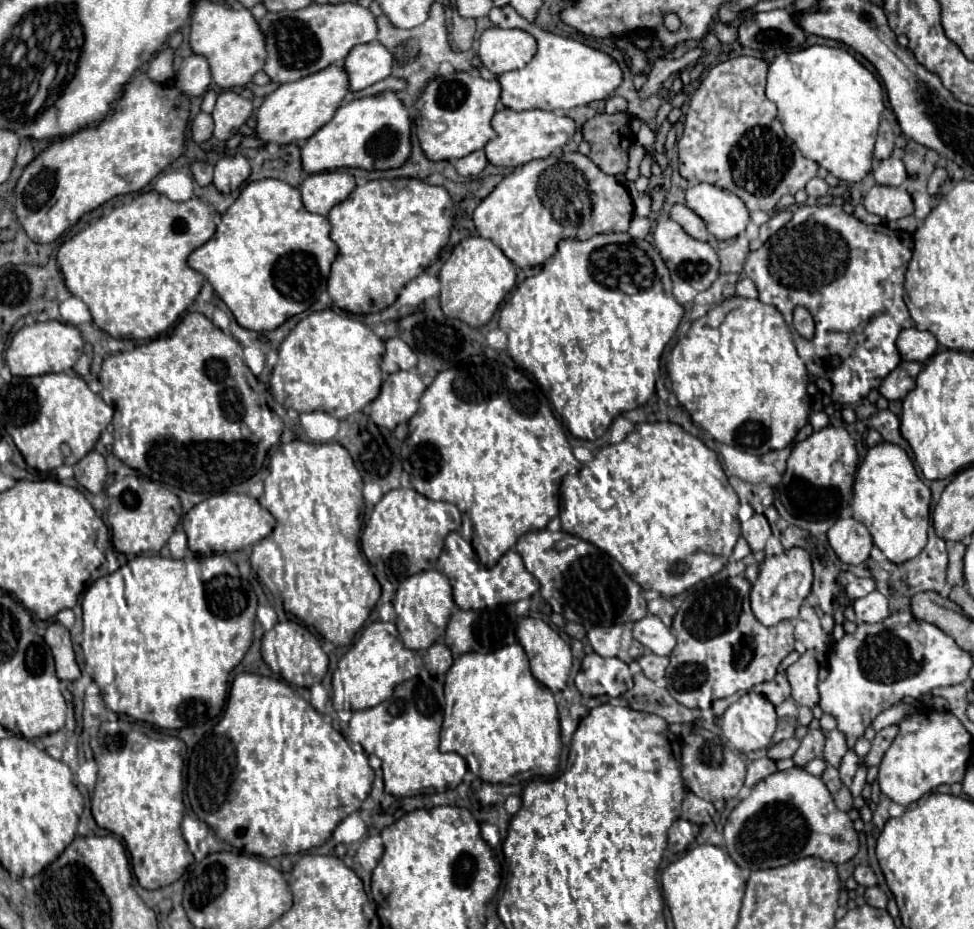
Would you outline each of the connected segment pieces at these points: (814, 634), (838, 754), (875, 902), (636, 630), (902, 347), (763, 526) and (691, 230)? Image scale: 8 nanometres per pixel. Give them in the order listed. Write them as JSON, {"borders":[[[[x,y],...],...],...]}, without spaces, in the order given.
{"borders":[[[[803,605],[795,623],[795,651],[805,653],[807,649],[817,651],[817,659],[825,659],[827,643],[819,623],[819,615],[811,605]]],[[[837,729],[829,731],[827,733],[827,743],[825,743],[825,751],[823,751],[823,759],[833,765],[833,767],[839,767],[843,755],[847,751],[847,743],[845,743],[845,735]]],[[[867,887],[865,889],[865,901],[871,907],[887,907],[887,895],[879,887]]],[[[651,613],[633,625],[633,637],[655,655],[669,655],[675,647],[675,637],[669,627]]],[[[915,327],[903,329],[897,339],[897,349],[905,361],[925,363],[937,351],[937,339],[929,331],[919,331]]],[[[753,515],[749,521],[741,523],[741,535],[747,539],[751,551],[761,551],[765,547],[765,541],[771,537],[771,529],[769,523],[765,519],[765,515]]],[[[675,205],[671,209],[671,219],[677,221],[691,237],[695,237],[699,241],[709,241],[709,231],[707,231],[703,219],[697,213],[693,213],[689,207]]]]}

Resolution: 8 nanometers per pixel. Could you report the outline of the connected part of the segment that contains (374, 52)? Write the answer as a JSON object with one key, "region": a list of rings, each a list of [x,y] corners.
{"region":[[[377,41],[355,45],[345,59],[351,91],[363,91],[365,87],[389,77],[391,69],[393,55]]]}

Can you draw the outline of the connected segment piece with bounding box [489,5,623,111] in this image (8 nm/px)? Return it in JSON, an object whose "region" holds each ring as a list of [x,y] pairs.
{"region":[[[511,5],[493,7],[489,11],[489,19],[495,27],[519,27],[531,31],[539,45],[535,57],[523,69],[501,73],[497,77],[503,89],[501,101],[505,107],[513,111],[525,111],[525,109],[555,111],[555,109],[573,109],[579,105],[589,105],[593,101],[611,97],[613,91],[623,83],[623,71],[611,55],[597,51],[581,41],[545,33],[535,25],[531,25],[529,29],[529,23],[521,15],[517,15],[517,11]]]}

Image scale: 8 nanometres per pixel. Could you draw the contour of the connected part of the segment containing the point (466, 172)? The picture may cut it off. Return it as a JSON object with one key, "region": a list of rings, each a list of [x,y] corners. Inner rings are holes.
{"region":[[[473,151],[467,157],[461,157],[455,161],[455,169],[459,175],[469,177],[469,175],[479,175],[487,165],[487,157],[485,151]]]}

